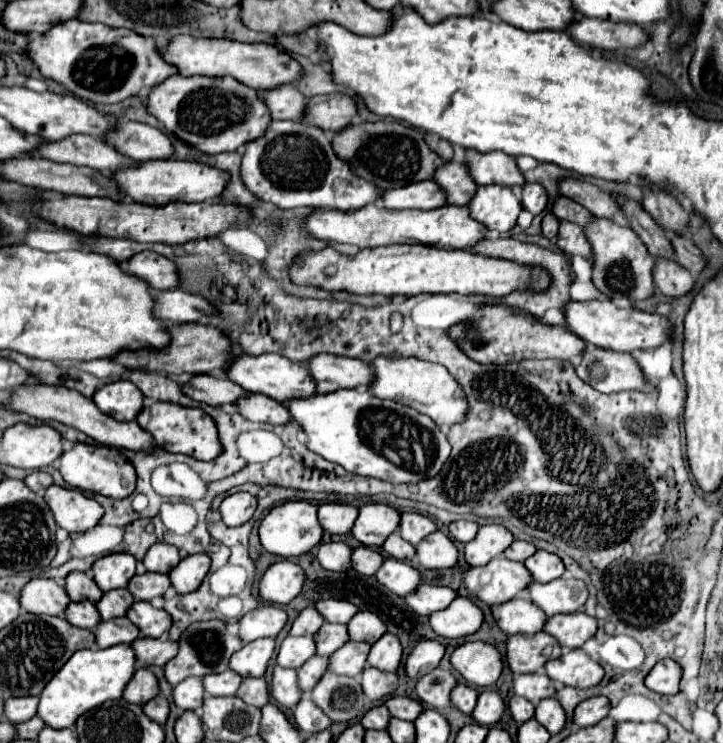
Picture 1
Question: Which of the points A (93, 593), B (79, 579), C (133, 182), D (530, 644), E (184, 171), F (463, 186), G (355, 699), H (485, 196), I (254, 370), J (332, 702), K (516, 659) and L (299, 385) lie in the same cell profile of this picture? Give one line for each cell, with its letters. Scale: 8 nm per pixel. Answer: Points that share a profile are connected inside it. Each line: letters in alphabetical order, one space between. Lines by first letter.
A B
C E
D K
F
G J
H
I L

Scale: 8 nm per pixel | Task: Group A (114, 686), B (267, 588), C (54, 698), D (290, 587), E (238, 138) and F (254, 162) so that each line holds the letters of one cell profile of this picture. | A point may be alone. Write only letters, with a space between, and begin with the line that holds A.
A C
B D
E
F

